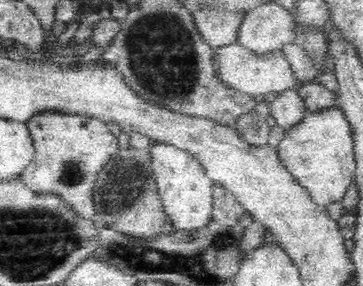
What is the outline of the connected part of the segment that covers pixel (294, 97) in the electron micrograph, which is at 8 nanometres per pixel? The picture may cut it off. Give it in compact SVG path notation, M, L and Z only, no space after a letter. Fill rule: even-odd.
M296 88L278 92L276 98L268 105L270 114L276 119L276 123L284 129L302 119L303 113L307 110L307 105Z

